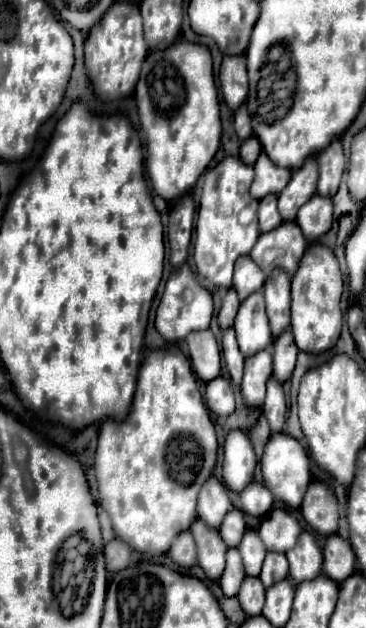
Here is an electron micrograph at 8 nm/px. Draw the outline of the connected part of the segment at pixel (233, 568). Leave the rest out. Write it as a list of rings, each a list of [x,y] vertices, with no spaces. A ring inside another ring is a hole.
[[[227,549],[227,567],[223,571],[223,577],[219,579],[223,593],[227,597],[237,595],[243,577],[245,577],[245,569],[243,569],[243,559],[239,555],[239,549]]]

